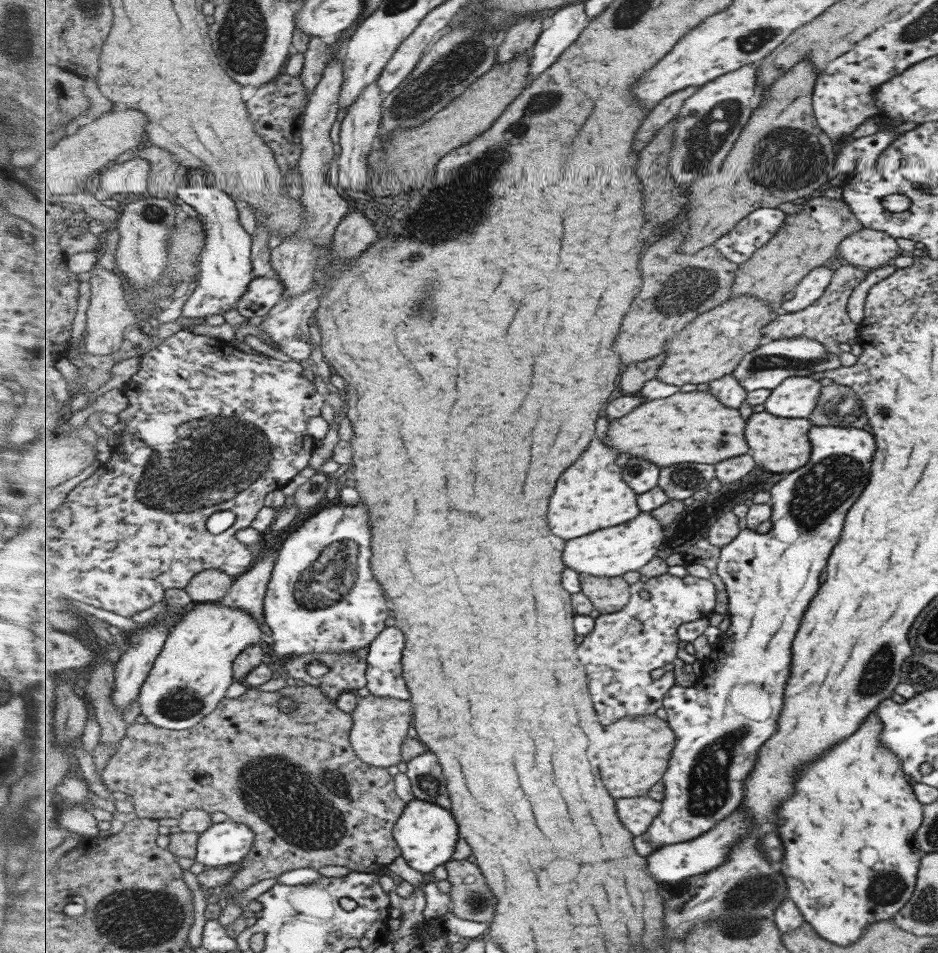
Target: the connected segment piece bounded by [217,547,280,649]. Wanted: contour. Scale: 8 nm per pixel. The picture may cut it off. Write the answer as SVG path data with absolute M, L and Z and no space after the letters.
M274 547L265 556L257 558L245 574L236 577L231 590L217 603L231 608L246 610L246 614L253 615L259 622L263 622L263 641L261 645L271 648L271 627L266 623L265 598L271 582L273 569L279 550Z

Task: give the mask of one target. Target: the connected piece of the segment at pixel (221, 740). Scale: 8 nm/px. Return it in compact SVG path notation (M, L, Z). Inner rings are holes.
M306 684L304 686L286 686L275 692L264 692L253 687L249 687L246 696L239 698L226 697L219 703L213 713L206 716L197 726L187 730L167 730L155 726L155 724L139 724L134 722L130 725L120 743L120 747L115 754L110 757L107 765L101 772L101 778L106 786L117 793L129 795L131 802L136 808L136 814L140 818L151 818L161 820L171 818L180 820L188 811L202 809L209 814L221 812L227 814L235 822L241 822L249 826L254 831L254 848L251 849L249 856L243 858L240 863L240 870L234 874L230 883L232 894L241 894L247 888L269 880L277 878L285 872L298 870L299 868L323 868L325 866L342 866L351 870L372 874L389 866L402 856L402 850L394 838L394 827L398 825L399 818L406 810L406 804L397 796L395 792L395 778L387 768L371 766L364 763L355 752L353 743L350 741L350 732L354 728L354 715L341 710L332 699L323 694L323 690L315 685ZM282 696L288 696L297 703L295 710L282 713L279 710L279 700Z

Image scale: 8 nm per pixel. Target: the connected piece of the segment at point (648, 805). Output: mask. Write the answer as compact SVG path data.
M648 794L643 797L621 798L617 802L619 818L623 818L627 830L631 830L637 837L646 834L662 813L662 802L650 798Z

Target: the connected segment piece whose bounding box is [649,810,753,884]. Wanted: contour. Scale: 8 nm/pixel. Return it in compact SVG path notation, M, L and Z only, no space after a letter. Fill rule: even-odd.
M737 810L735 814L731 814L730 818L721 821L714 830L706 833L703 837L667 845L653 853L649 858L651 877L655 878L660 884L674 884L680 880L689 880L699 874L707 874L711 870L717 870L726 862L726 858L730 856L731 852L734 852L734 850L731 850L731 844L735 844L743 834L751 832L751 828L753 828L753 824L745 818L745 814L741 814L741 810Z

